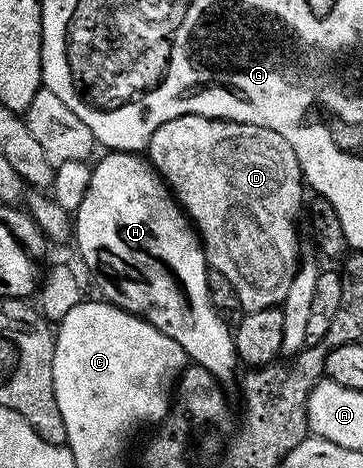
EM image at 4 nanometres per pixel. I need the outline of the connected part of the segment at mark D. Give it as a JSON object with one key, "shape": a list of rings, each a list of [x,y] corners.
{"shape":[[[181,115],[172,121],[164,121],[152,133],[148,148],[148,159],[155,171],[162,176],[167,187],[170,188],[173,198],[177,200],[183,211],[186,212],[191,224],[196,228],[196,234],[201,242],[202,250],[206,252],[207,264],[214,271],[224,273],[232,285],[236,285],[238,294],[238,305],[243,312],[264,310],[269,307],[278,307],[288,297],[288,289],[292,289],[292,277],[298,271],[300,256],[298,256],[298,231],[294,228],[293,211],[297,209],[298,202],[302,199],[304,192],[304,180],[302,170],[296,161],[296,153],[276,133],[267,127],[252,125],[251,123],[237,123],[227,119],[213,119],[203,115]]]}

